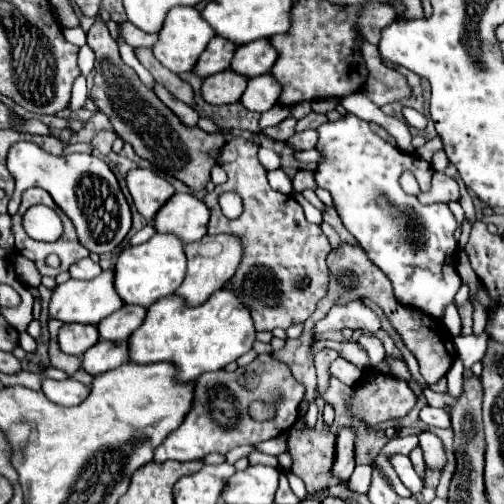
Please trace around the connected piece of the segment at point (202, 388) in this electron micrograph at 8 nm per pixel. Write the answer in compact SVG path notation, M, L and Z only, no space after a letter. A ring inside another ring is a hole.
M260 354L244 368L236 368L234 372L218 370L206 372L196 380L194 388L194 402L190 412L186 414L184 422L174 430L154 452L154 462L190 462L202 460L210 452L226 454L238 446L254 446L262 440L276 438L282 432L288 432L298 420L298 406L304 398L304 386L296 382L290 368L276 360L270 354ZM260 400L272 404L276 408L274 418L270 420L254 420L248 412L250 402Z

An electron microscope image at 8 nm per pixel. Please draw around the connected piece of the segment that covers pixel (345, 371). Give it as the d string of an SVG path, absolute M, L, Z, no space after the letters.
M336 358L332 364L330 364L330 374L336 376L340 382L344 382L346 386L352 386L360 380L362 376L362 370L358 366L354 366L352 362L344 360L344 358Z

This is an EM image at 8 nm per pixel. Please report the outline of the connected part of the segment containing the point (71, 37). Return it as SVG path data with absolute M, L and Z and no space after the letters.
M81 27L63 28L62 33L67 41L77 45L78 47L82 47L87 43L86 33Z

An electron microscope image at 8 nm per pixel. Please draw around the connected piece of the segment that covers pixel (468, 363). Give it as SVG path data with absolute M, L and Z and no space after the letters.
M482 332L480 336L458 336L454 338L454 346L456 346L456 356L462 360L464 368L472 368L474 362L482 360L482 354L486 354L486 332Z

